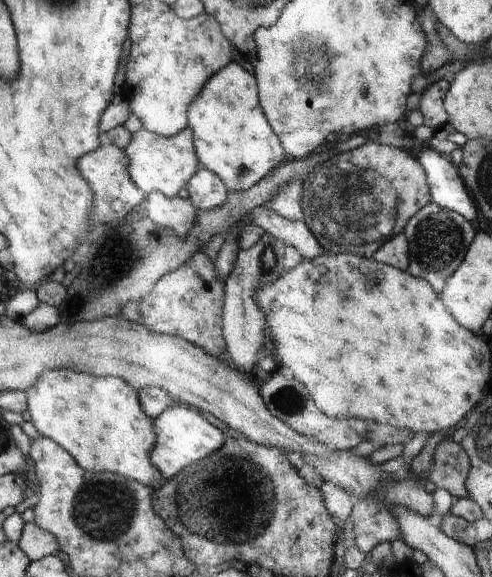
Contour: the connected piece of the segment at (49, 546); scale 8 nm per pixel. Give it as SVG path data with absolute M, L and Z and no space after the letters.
M25 523L18 544L30 560L38 561L44 557L56 555L60 551L58 543L58 539L52 533L34 523Z

